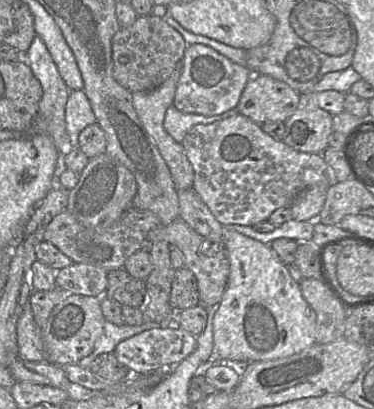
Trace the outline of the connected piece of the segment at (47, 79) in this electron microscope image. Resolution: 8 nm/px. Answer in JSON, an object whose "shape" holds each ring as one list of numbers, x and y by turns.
{"shape":[[36,36,26,53,23,53,23,61,31,68,43,89,43,96,39,103,39,111,35,118,30,133,49,135,58,152,66,155,72,151,69,145,69,137,66,131,65,108,70,94,70,89,61,77,46,45,41,38]]}

